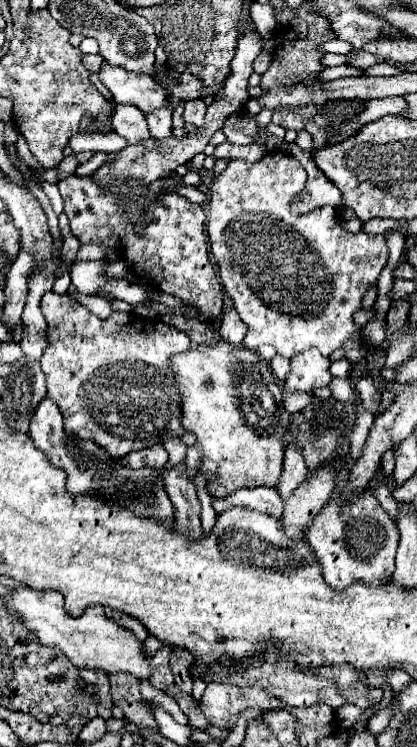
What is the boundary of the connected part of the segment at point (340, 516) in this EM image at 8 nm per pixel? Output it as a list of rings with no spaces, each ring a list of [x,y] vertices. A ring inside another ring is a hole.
[[[350,466],[340,468],[338,484],[330,504],[320,512],[320,516],[314,518],[312,526],[306,532],[306,540],[316,554],[316,560],[322,568],[322,576],[332,590],[344,590],[348,588],[348,584],[354,582],[382,584],[384,580],[390,580],[394,572],[394,556],[400,538],[394,520],[390,520],[388,514],[384,514],[382,506],[370,492],[360,494],[354,502],[346,506],[340,504],[338,496],[348,482],[348,474]]]

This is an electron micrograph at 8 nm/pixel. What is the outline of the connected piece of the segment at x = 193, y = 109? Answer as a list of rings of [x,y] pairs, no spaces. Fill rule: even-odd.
[[[202,98],[186,102],[186,104],[184,104],[184,114],[182,114],[184,122],[188,122],[188,124],[194,124],[196,128],[200,128],[200,126],[204,124],[206,108],[207,106]]]

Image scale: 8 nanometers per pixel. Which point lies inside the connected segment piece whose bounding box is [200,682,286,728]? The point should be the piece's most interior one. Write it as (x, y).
(221, 703)

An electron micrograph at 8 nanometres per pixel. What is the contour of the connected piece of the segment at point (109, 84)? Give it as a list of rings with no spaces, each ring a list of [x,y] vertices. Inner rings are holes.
[[[108,62],[100,66],[98,76],[102,84],[112,92],[116,104],[138,106],[144,114],[168,104],[162,86],[158,86],[152,76],[140,76]]]

